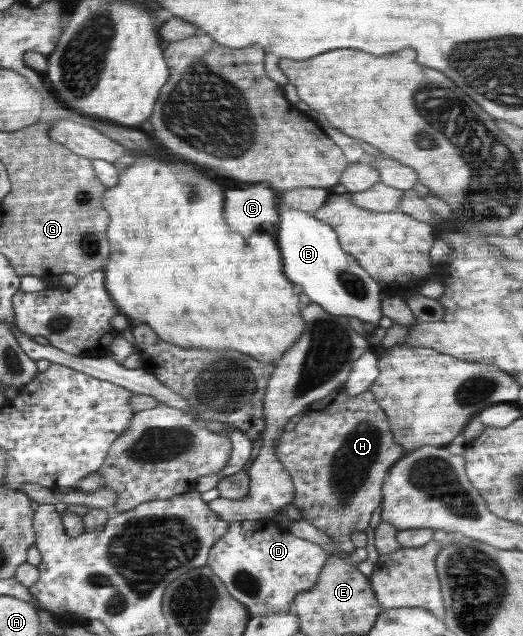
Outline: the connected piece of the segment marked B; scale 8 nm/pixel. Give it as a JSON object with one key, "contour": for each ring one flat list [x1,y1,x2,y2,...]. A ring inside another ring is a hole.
{"contour":[[280,205,278,236,276,238,283,274,294,284,303,287,306,301,320,304,329,314,351,318,358,316,370,329,383,318,381,301,386,294,376,280,358,265,357,259,347,254,340,245,333,227,308,212]]}

